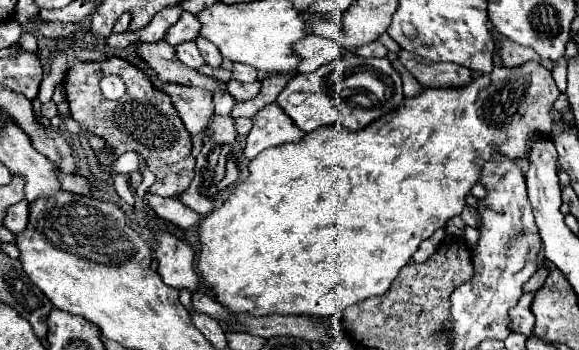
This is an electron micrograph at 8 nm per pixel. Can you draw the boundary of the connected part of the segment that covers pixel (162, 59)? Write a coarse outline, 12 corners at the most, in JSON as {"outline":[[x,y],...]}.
{"outline":[[164,41],[140,43],[136,55],[162,81],[216,89],[200,75],[176,59]]}

